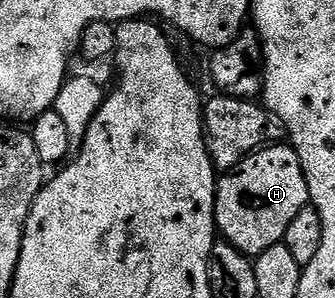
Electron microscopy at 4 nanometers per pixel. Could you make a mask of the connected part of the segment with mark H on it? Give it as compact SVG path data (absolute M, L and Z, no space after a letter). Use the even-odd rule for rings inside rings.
M264 145L218 180L215 189L215 226L218 234L226 242L233 244L242 255L254 257L265 249L281 243L285 237L285 229L289 229L293 217L297 217L297 213L301 213L301 209L305 209L310 201L309 185L305 181L305 173L301 169L301 161L294 147Z

